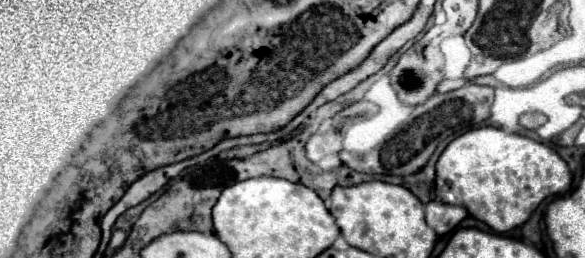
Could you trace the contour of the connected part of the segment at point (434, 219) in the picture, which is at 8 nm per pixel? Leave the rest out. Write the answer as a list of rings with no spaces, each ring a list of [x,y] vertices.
[[[432,200],[432,202],[426,204],[426,222],[440,236],[454,232],[454,228],[466,216],[468,216],[468,212],[462,206],[450,206],[450,204],[442,204],[438,200]]]

